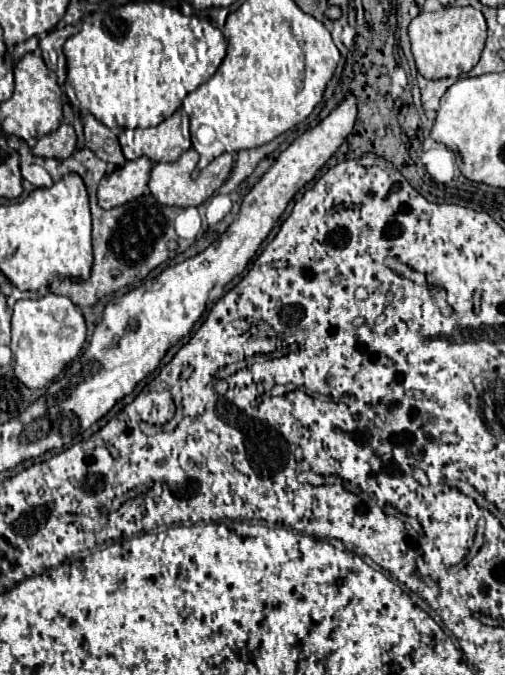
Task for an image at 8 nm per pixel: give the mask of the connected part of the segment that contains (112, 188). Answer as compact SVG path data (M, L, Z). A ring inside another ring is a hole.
M148 157L126 161L126 165L114 169L98 185L98 205L112 209L140 197L148 185L150 169L152 161Z

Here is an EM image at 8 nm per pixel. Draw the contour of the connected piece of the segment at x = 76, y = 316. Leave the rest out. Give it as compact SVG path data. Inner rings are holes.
M48 293L42 299L16 301L12 313L14 375L30 389L42 389L52 383L82 351L86 341L86 323L80 309L64 295Z

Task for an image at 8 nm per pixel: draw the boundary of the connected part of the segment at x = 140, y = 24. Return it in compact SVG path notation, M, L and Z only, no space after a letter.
M129 1L126 5L94 11L84 17L80 33L66 41L64 55L68 77L63 88L73 110L94 115L110 129L136 129L156 127L178 111L182 99L216 73L226 55L226 39L208 19L186 17L160 3Z

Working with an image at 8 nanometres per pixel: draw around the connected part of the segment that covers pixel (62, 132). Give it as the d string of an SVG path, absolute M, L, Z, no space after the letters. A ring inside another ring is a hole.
M62 123L56 131L44 135L34 145L34 155L38 157L52 157L52 159L66 159L74 153L76 147L76 133L70 123Z

